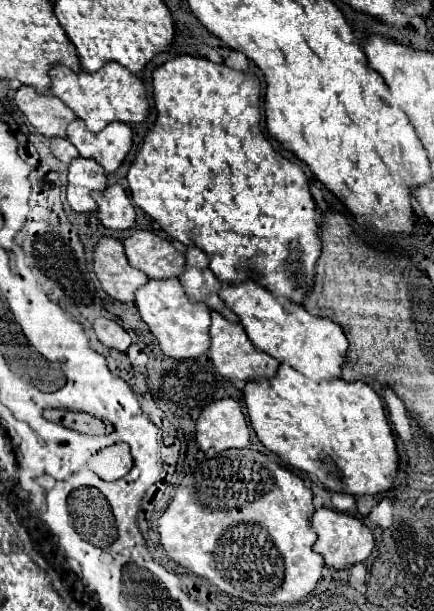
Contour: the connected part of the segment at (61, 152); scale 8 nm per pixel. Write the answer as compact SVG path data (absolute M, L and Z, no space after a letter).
M58 137L56 139L50 139L50 149L52 149L54 157L60 159L62 163L70 163L72 159L78 157L76 147L68 139L58 139Z

